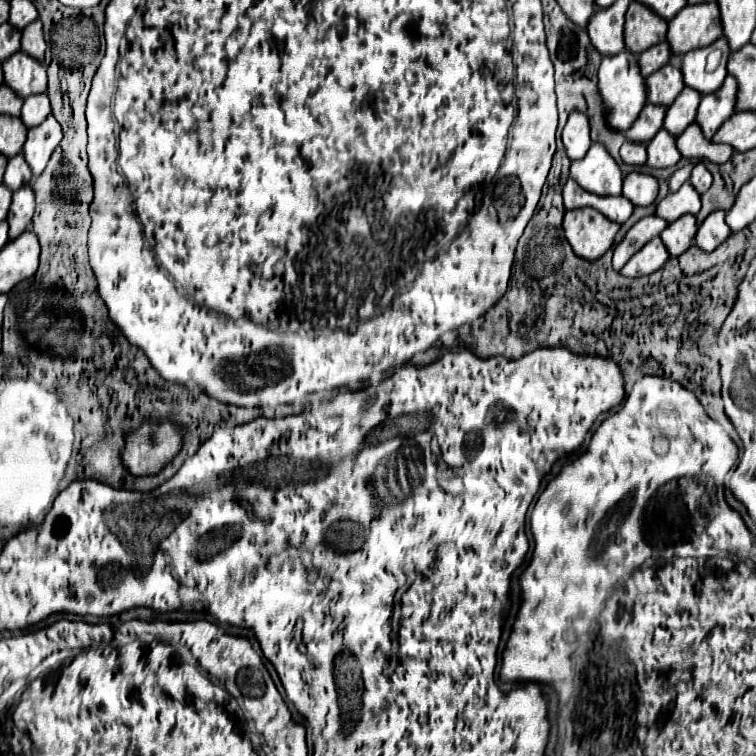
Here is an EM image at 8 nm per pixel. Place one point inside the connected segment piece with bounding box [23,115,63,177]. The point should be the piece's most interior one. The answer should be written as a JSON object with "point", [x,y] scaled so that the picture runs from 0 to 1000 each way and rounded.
{"point":[54,185]}

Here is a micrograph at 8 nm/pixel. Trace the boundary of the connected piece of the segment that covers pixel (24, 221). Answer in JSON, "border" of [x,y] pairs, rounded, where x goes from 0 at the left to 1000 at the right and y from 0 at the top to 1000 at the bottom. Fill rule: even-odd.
{"border":[[[28,247],[17,255],[17,269],[12,274],[9,295],[12,295],[12,319],[22,316],[30,306],[41,300],[41,287],[46,279],[46,258],[41,247]]]}

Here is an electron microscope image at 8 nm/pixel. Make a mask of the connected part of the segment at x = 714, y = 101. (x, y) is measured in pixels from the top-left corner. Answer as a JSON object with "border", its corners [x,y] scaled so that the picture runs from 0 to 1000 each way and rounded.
{"border":[[[967,99],[943,126],[927,128],[919,163],[927,168],[935,184],[940,184],[946,173],[954,168],[954,163],[959,163],[959,157],[964,157],[964,152],[972,149],[972,139],[970,139],[972,131],[975,131],[975,110]]]}

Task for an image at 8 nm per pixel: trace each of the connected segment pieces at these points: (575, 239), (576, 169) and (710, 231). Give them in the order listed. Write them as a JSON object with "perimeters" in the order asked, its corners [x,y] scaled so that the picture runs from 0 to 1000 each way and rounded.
{"perimeters":[[[[774,274],[747,282],[745,306],[763,340],[790,345],[808,329],[819,298],[800,290],[792,279]]],[[[784,189],[769,213],[755,216],[755,237],[784,258],[821,258],[824,231],[795,189]]],[[[946,279],[943,284],[938,284],[930,298],[925,300],[922,311],[919,311],[919,324],[933,332],[940,335],[943,329],[948,329],[962,313],[967,311],[967,303],[959,295],[959,279]]]]}

